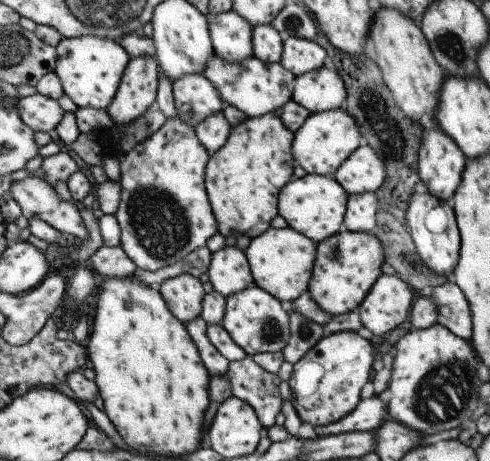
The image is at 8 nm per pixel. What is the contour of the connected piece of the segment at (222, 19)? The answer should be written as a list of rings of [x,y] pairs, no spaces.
[[[234,10],[214,16],[206,14],[214,53],[226,64],[242,64],[252,58],[253,27]]]

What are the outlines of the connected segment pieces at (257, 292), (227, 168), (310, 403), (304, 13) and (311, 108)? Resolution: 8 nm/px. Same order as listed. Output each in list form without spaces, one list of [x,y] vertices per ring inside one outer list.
[[[256,285],[225,298],[225,314],[221,326],[248,356],[282,351],[290,337],[290,311],[280,300]]]
[[[274,113],[260,117],[248,117],[231,132],[226,144],[214,155],[209,156],[205,169],[205,189],[214,217],[217,221],[218,232],[222,236],[248,236],[251,240],[262,235],[270,228],[272,220],[278,216],[278,200],[282,188],[292,180],[296,166],[292,154],[294,133],[284,128],[280,117]]]
[[[337,332],[330,336],[323,336],[301,360],[293,365],[292,376],[288,380],[292,390],[292,406],[296,408],[300,420],[309,423],[312,427],[327,426],[353,412],[361,402],[361,391],[364,385],[372,381],[374,360],[372,344],[364,332]]]
[[[288,2],[282,11],[278,12],[271,26],[280,34],[283,42],[288,37],[314,41],[318,36],[318,26],[314,22],[313,15],[296,2]]]
[[[326,66],[295,78],[293,101],[304,106],[310,114],[340,109],[344,98],[346,98],[346,88],[342,78],[338,76],[338,72],[332,72]]]

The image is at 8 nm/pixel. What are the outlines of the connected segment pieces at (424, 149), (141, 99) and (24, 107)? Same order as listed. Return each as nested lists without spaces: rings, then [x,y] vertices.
[[[438,128],[426,129],[426,138],[421,141],[419,150],[418,174],[420,187],[436,196],[438,200],[446,202],[450,207],[454,206],[454,194],[458,190],[458,184],[462,182],[462,172],[466,166],[467,158],[460,152],[460,148],[450,140],[450,136]]]
[[[152,56],[131,57],[120,86],[107,107],[116,125],[128,125],[154,104],[159,88],[159,66]]]
[[[39,93],[20,99],[17,110],[22,122],[34,132],[49,133],[64,118],[64,111],[58,102]]]

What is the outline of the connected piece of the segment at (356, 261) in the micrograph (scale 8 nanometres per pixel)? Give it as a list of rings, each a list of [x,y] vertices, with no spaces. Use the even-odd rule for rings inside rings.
[[[342,230],[317,245],[313,274],[307,291],[318,308],[331,317],[356,311],[374,282],[382,275],[384,250],[372,233]]]

